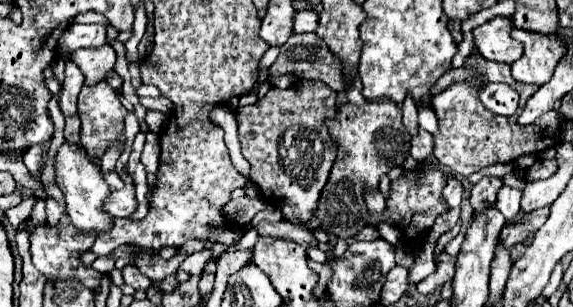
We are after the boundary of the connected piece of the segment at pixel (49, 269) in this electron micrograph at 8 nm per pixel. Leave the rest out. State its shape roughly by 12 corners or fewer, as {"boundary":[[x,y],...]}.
{"boundary":[[70,217],[30,231],[34,267],[46,279],[100,285],[100,273],[80,261],[96,239]]}

